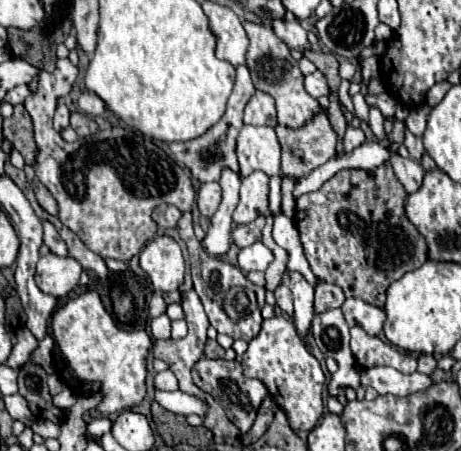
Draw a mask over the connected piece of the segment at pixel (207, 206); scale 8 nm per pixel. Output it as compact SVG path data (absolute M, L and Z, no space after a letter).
M206 182L200 186L198 190L198 198L196 198L196 204L200 208L200 214L202 216L212 216L220 204L220 198L222 198L222 188L218 182Z

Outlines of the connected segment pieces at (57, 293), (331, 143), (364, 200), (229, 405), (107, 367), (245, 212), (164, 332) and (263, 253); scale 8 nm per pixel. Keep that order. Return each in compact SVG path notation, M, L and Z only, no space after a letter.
M56 254L40 256L36 264L36 282L44 294L54 298L66 296L78 286L82 266L74 258L60 258Z
M324 112L318 114L308 126L298 128L298 130L290 130L290 128L284 128L278 124L276 134L278 134L280 148L282 148L282 166L280 166L282 176L292 178L294 182L300 182L302 178L306 178L306 174L316 170L318 166L326 164L336 154L336 134Z
M384 162L374 172L340 170L334 178L324 182L320 190L302 194L296 200L294 220L304 246L304 256L316 278L340 286L348 298L360 298L378 308L384 308L388 286L428 260L426 238L422 238L418 228L406 218L404 206L406 190L394 176L390 162Z
M202 358L194 368L192 368L192 378L194 378L194 384L204 390L206 394L212 394L216 396L216 400L220 402L220 406L226 410L226 416L242 430L242 432L248 432L252 428L252 422L256 418L256 412L262 404L262 400L268 396L268 390L266 386L260 382L260 380L250 380L250 378L244 378L242 374L242 366L240 362L232 360L208 360L208 358Z
M86 292L66 302L52 314L52 334L70 368L82 380L98 380L106 394L100 410L104 416L114 416L122 410L136 408L146 396L146 356L150 352L150 336L146 330L120 330L104 310L98 292Z
M254 172L242 178L240 202L234 210L236 224L250 224L258 216L268 214L268 176L264 172Z
M166 314L158 316L152 320L152 336L156 340L166 340L170 338L170 318Z
M256 242L248 248L242 248L238 254L238 266L246 272L250 272L250 270L264 272L270 262L272 262L272 252L262 242Z

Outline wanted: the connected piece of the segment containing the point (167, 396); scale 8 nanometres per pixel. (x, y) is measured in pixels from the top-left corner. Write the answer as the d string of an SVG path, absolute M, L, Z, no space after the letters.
M156 388L156 402L172 414L182 414L182 416L198 414L198 416L202 416L206 412L206 402L204 400L194 398L190 394L184 394L180 390L164 392L164 390Z

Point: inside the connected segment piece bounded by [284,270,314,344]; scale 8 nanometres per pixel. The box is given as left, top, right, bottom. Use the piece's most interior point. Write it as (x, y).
(303, 294)

